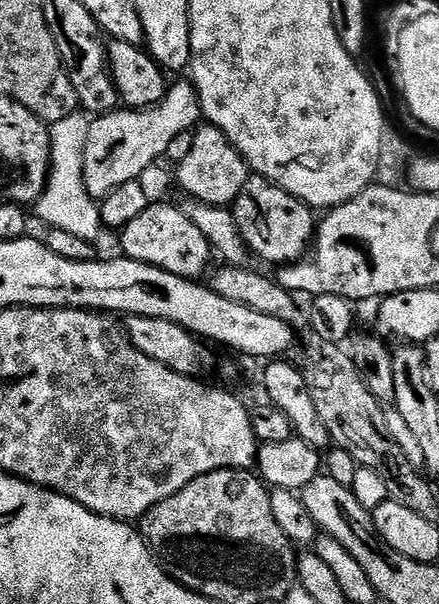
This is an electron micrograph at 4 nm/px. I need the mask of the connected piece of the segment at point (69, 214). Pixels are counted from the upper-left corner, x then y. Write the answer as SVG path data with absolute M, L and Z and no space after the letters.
M77 114L50 125L48 133L52 149L48 163L48 181L34 205L34 211L44 226L66 230L69 234L78 234L78 238L96 242L102 233L100 205L86 190L86 182L82 179L82 157L89 123L87 115Z

